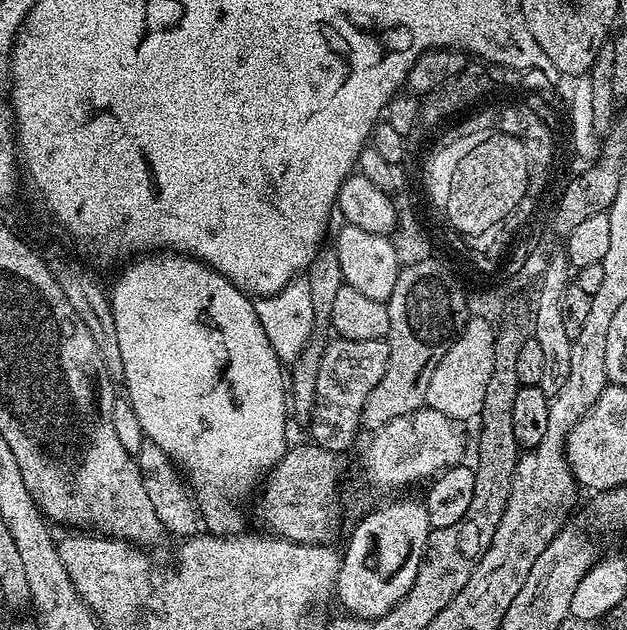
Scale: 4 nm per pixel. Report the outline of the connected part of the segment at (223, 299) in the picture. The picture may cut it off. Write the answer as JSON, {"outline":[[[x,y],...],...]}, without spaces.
{"outline":[[[157,250],[152,254],[141,254],[130,260],[133,261],[118,274],[117,281],[113,284],[113,292],[111,288],[115,334],[119,334],[119,354],[123,358],[121,376],[129,387],[129,404],[137,415],[138,426],[145,431],[144,439],[159,446],[159,450],[163,450],[163,454],[167,454],[184,473],[198,501],[210,500],[213,503],[213,513],[207,516],[207,524],[209,520],[210,526],[213,527],[210,529],[232,529],[229,527],[237,520],[237,502],[232,493],[243,492],[249,489],[255,480],[260,481],[287,451],[287,443],[285,444],[287,376],[284,371],[281,373],[282,361],[277,359],[275,350],[267,342],[267,334],[263,334],[263,326],[257,317],[254,301],[241,289],[236,288],[226,276],[216,272],[211,265],[204,264],[191,255],[172,250]]]}

